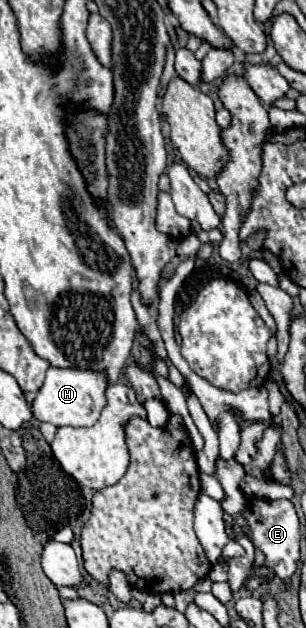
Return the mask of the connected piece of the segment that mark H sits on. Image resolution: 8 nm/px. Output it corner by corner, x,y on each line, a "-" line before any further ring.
50,367
44,379
44,385
38,389
38,395
32,403
32,413
38,421
52,423
54,427
90,427
98,421
100,411
106,405
106,375
98,371
82,369
58,369

